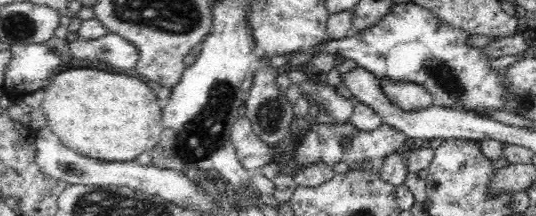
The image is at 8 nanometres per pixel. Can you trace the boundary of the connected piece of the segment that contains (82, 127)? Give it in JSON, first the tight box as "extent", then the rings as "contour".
{"extent":[41,69,162,162],"contour":[[[67,69],[54,77],[51,77],[50,82],[44,87],[45,98],[41,105],[43,114],[47,119],[46,125],[58,136],[61,142],[70,149],[77,151],[81,155],[103,160],[104,162],[124,162],[136,160],[143,152],[150,152],[153,147],[157,146],[162,133],[162,105],[160,100],[152,91],[152,84],[143,83],[140,78],[129,75],[121,75],[121,73],[109,73],[109,71],[99,71],[99,69]]]}

